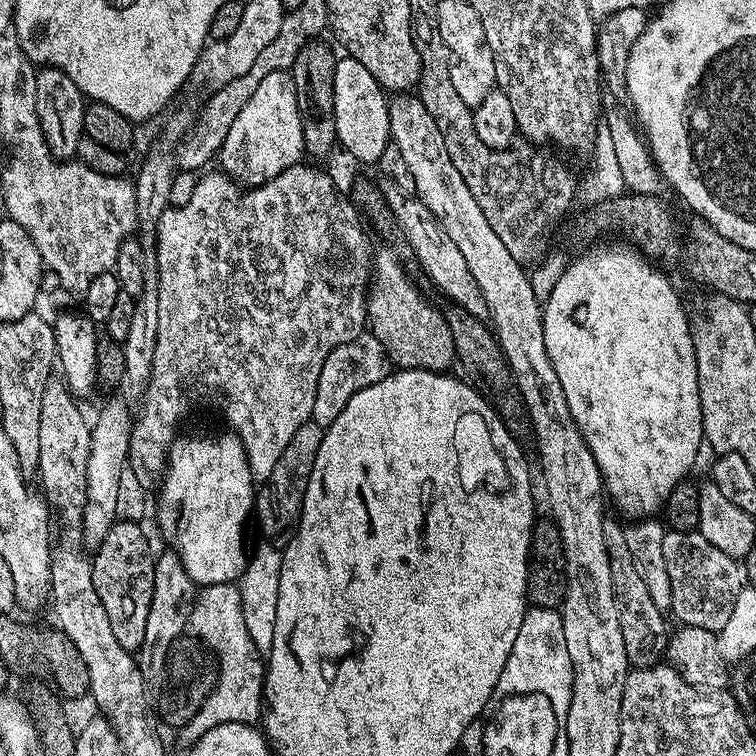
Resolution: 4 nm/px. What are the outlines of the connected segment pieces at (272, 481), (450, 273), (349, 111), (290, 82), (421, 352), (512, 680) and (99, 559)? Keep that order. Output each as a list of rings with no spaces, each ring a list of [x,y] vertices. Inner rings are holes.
[[[315,422],[298,426],[298,431],[294,433],[294,438],[290,438],[286,450],[282,450],[282,458],[274,462],[274,470],[259,489],[254,501],[254,516],[257,521],[260,519],[260,528],[264,531],[263,539],[267,543],[284,546],[292,539],[300,522],[306,486],[314,470],[314,458],[318,458],[318,446],[322,446],[324,430],[325,425]]]
[[[395,186],[385,187],[382,192],[384,202],[394,224],[400,227],[406,243],[412,247],[417,260],[424,266],[429,278],[449,296],[451,303],[458,308],[465,308],[471,316],[484,318],[488,316],[488,307],[478,290],[478,282],[474,280],[474,274],[470,272],[470,266],[466,266],[466,258],[462,258],[462,250],[450,242],[450,238],[444,232],[444,227],[433,220],[430,210],[415,195],[402,192]]]
[[[347,54],[337,59],[334,70],[334,110],[330,117],[336,127],[336,144],[343,151],[354,154],[362,166],[379,165],[382,154],[392,144],[389,103],[385,89],[381,88],[374,74],[362,66],[362,62]]]
[[[287,71],[266,74],[258,82],[258,90],[242,106],[242,114],[234,118],[234,126],[226,134],[223,155],[232,160],[245,160],[252,172],[275,174],[297,163],[300,151],[305,151],[304,129],[306,119],[300,113],[302,100],[296,91],[296,82]]]
[[[384,252],[374,260],[374,283],[368,297],[368,318],[370,332],[382,342],[389,361],[397,369],[413,368],[427,372],[447,373],[448,368],[457,363],[454,338],[446,322],[443,311],[435,308],[414,285],[408,281],[404,268],[392,261],[392,256]]]
[[[552,606],[529,607],[522,618],[522,626],[518,626],[514,650],[510,650],[510,658],[506,658],[499,687],[505,688],[503,691],[508,694],[517,692],[546,694],[546,698],[550,698],[550,706],[554,706],[554,714],[564,722],[570,714],[575,678],[576,670],[566,644],[563,615]]]
[[[127,518],[117,520],[91,559],[95,593],[104,606],[110,630],[118,646],[131,653],[139,651],[143,644],[154,582],[154,562],[140,526],[137,521]]]

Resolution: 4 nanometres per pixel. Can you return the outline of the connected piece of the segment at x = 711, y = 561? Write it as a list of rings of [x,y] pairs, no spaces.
[[[698,530],[665,531],[662,556],[666,561],[666,570],[672,578],[673,601],[682,606],[682,618],[685,621],[683,623],[718,634],[730,620],[734,602],[744,587],[741,565],[711,542],[707,542]]]

